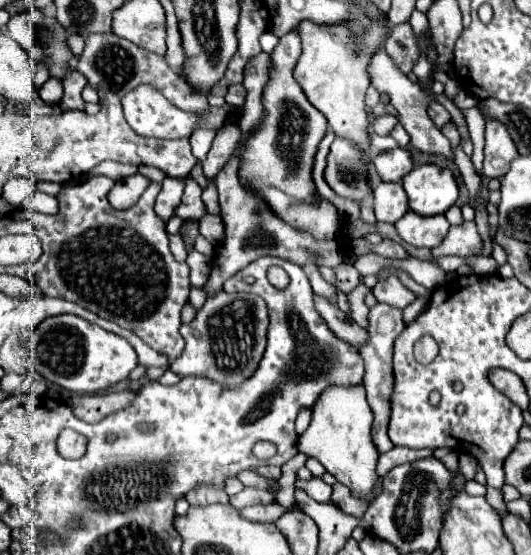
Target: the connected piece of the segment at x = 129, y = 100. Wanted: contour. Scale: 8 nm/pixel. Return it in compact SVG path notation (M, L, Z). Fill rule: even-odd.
M138 86L132 92L128 92L122 98L122 106L124 106L124 116L126 116L128 124L132 126L132 130L138 132L140 136L152 136L152 138L190 138L190 134L200 126L218 130L220 124L224 122L224 118L230 116L232 112L236 112L234 106L224 104L222 108L210 108L208 118L198 120L198 118L174 108L156 88L150 88L150 86Z

